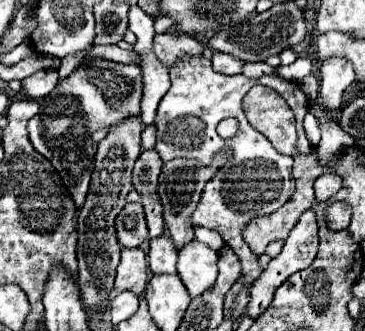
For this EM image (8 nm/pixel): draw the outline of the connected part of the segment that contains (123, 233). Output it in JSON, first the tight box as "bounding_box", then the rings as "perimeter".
{"bounding_box":[116,202,148,248],"perimeter":[[[130,202],[122,208],[116,218],[116,232],[120,246],[126,248],[138,248],[148,240],[144,208],[140,202]]]}

